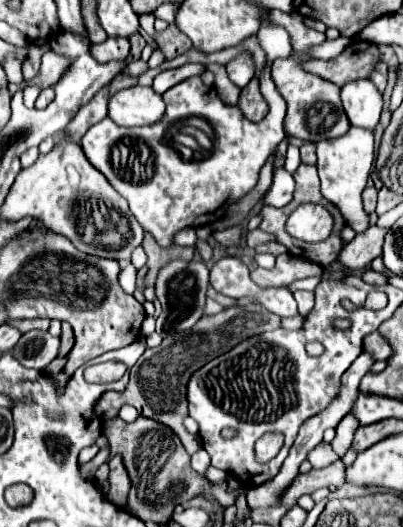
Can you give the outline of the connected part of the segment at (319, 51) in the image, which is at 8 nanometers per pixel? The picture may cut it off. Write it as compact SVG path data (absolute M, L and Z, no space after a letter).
M338 37L336 41L326 39L322 45L318 45L310 51L310 57L314 57L314 59L332 59L332 57L340 55L348 43L350 43L350 39L346 39L346 37Z

